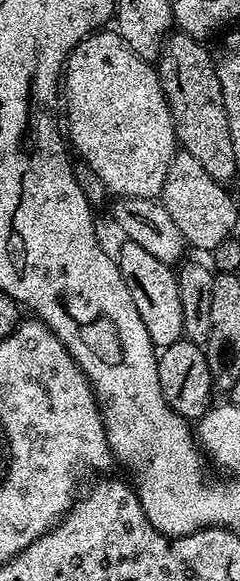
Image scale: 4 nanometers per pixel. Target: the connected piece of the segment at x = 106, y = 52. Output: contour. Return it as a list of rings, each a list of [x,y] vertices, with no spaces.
[[[100,29],[80,41],[68,55],[61,95],[67,98],[65,131],[70,146],[101,177],[108,192],[128,199],[159,199],[177,140],[158,70],[137,57],[118,31]]]

